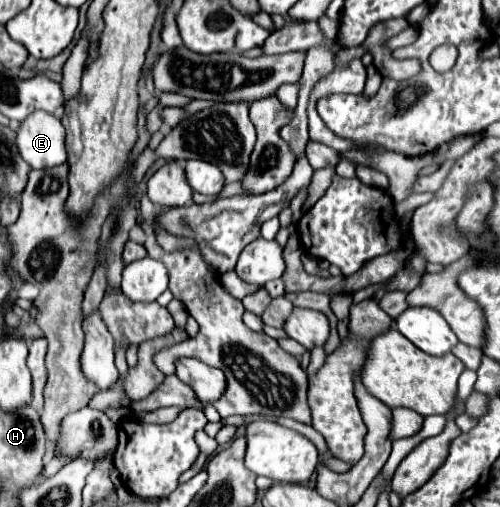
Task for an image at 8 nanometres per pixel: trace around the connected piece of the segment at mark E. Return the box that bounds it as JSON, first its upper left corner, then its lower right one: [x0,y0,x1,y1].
[17,113,65,169]

